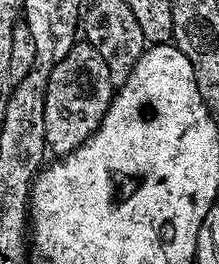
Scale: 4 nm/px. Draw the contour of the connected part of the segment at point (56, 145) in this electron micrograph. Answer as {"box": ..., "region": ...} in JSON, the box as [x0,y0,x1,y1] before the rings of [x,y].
{"box":[44,41,113,157],"region":[[[87,41],[76,42],[70,49],[70,53],[66,53],[66,57],[62,57],[62,61],[58,61],[58,65],[54,65],[46,87],[46,113],[44,116],[46,117],[47,150],[53,151],[53,156],[63,157],[81,147],[96,132],[98,125],[103,121],[104,115],[112,103],[113,94],[110,69],[106,69],[106,61],[102,61],[98,49],[94,49]]]}

